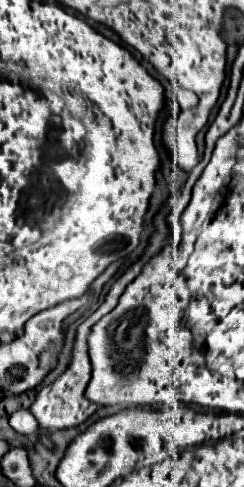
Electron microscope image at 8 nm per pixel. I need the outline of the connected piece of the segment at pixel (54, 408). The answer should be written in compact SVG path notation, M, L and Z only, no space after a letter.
M165 224L163 226L157 226L157 232L153 234L153 238L151 238L151 242L149 242L149 246L147 246L147 252L121 276L121 278L117 278L115 280L115 284L111 286L111 290L109 290L109 294L105 296L105 300L103 300L103 304L79 326L79 330L77 330L77 340L75 340L75 346L73 346L73 360L71 360L71 364L69 364L69 368L53 382L53 384L49 384L49 386L45 386L39 394L37 394L37 398L35 398L35 402L33 402L33 406L31 406L31 414L37 418L37 422L39 422L39 426L41 428L45 428L45 430L61 430L61 428L73 428L73 426L79 426L79 424L83 424L89 416L93 416L95 412L97 412L97 404L95 402L91 402L91 400L87 400L85 398L85 388L87 388L87 384L89 384L89 380L91 380L91 362L89 362L89 346L87 346L87 336L91 334L91 328L105 316L105 314L109 314L115 306L117 306L117 300L119 300L119 296L123 294L123 290L125 290L125 286L129 284L129 282L133 282L137 276L139 276L139 272L141 272L141 268L143 268L143 264L151 258L151 256L155 256L165 244L167 244L167 238L169 238L169 234L165 234Z

